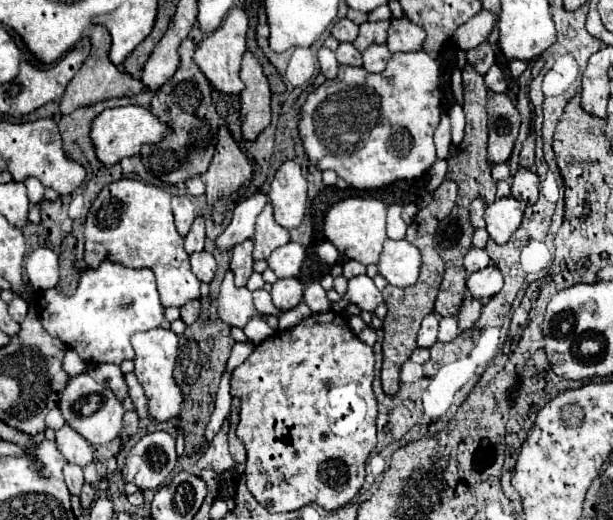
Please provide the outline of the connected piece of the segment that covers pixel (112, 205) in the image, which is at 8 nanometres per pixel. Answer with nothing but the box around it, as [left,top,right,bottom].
[84,179,200,307]

